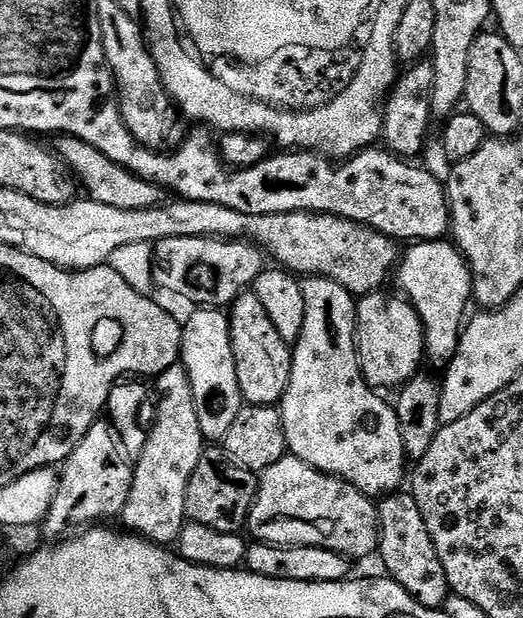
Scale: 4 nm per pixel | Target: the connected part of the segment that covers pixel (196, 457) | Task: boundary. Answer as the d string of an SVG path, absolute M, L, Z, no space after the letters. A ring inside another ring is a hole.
M183 365L168 367L154 380L154 392L160 395L156 404L156 421L148 432L148 441L142 454L135 461L132 470L130 498L126 498L126 506L122 513L123 527L127 531L151 540L161 546L175 545L186 523L186 486L190 486L190 474L194 474L194 466L202 458L206 450L206 441L202 434L202 426L198 426L198 413L194 410L194 390L190 390L190 378Z

